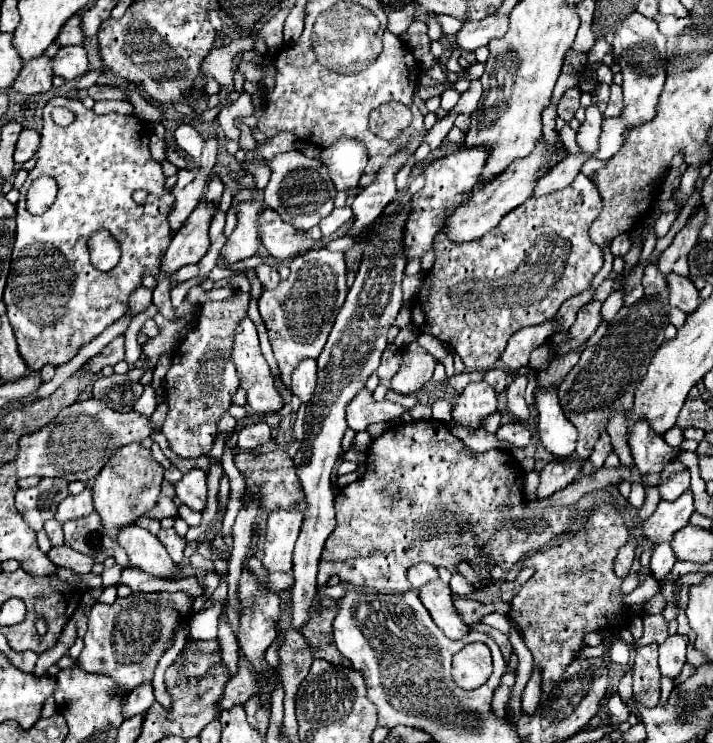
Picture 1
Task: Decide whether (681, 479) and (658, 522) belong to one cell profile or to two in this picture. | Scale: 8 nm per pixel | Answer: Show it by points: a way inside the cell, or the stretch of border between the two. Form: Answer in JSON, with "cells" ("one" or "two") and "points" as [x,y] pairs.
{"cells":"two","points":[[661,500],[675,501],[675,499],[678,499],[685,491],[690,490]]}

